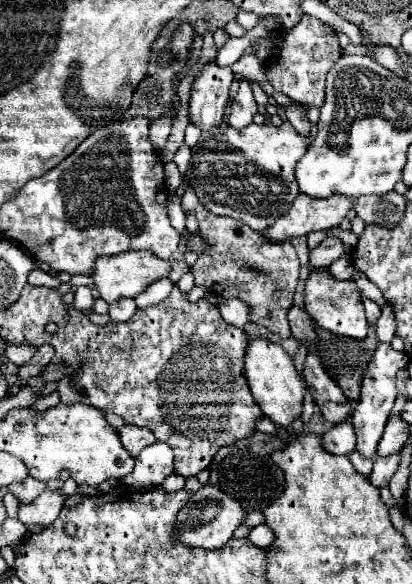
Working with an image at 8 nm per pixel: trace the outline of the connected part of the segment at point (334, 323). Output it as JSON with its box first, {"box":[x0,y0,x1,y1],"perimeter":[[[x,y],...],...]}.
{"box":[305,268,367,338],"perimeter":[[[313,268],[305,284],[305,312],[317,322],[319,328],[327,328],[333,334],[349,338],[367,336],[367,318],[361,302],[361,292],[355,280],[337,280],[331,278],[327,268]]]}

